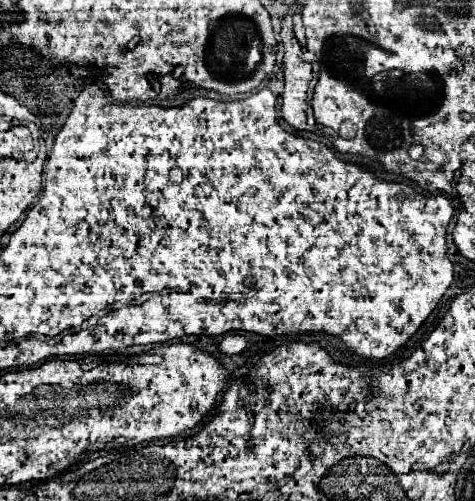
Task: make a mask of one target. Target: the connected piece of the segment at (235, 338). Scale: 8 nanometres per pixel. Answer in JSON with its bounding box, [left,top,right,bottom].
[220,333,248,355]

